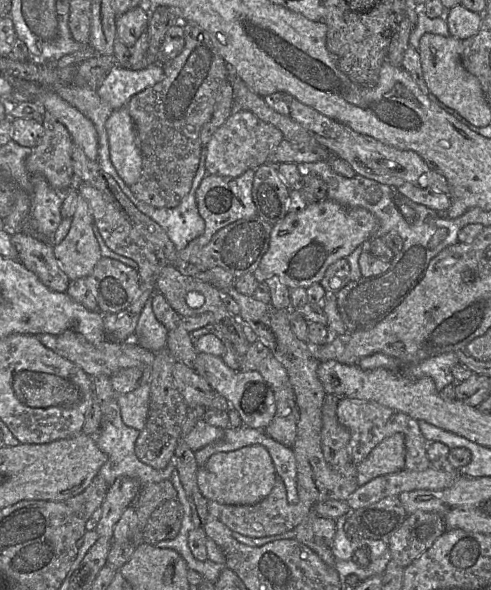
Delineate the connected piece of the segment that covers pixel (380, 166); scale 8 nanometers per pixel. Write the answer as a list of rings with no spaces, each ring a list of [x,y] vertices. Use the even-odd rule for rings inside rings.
[[[285,94],[285,100],[289,104],[289,116],[307,129],[322,147],[346,161],[357,175],[390,187],[397,187],[410,182],[430,191],[449,194],[450,189],[446,178],[431,170],[415,152],[400,150],[371,136],[357,133],[349,127],[324,116],[310,106],[301,103],[289,94]]]

